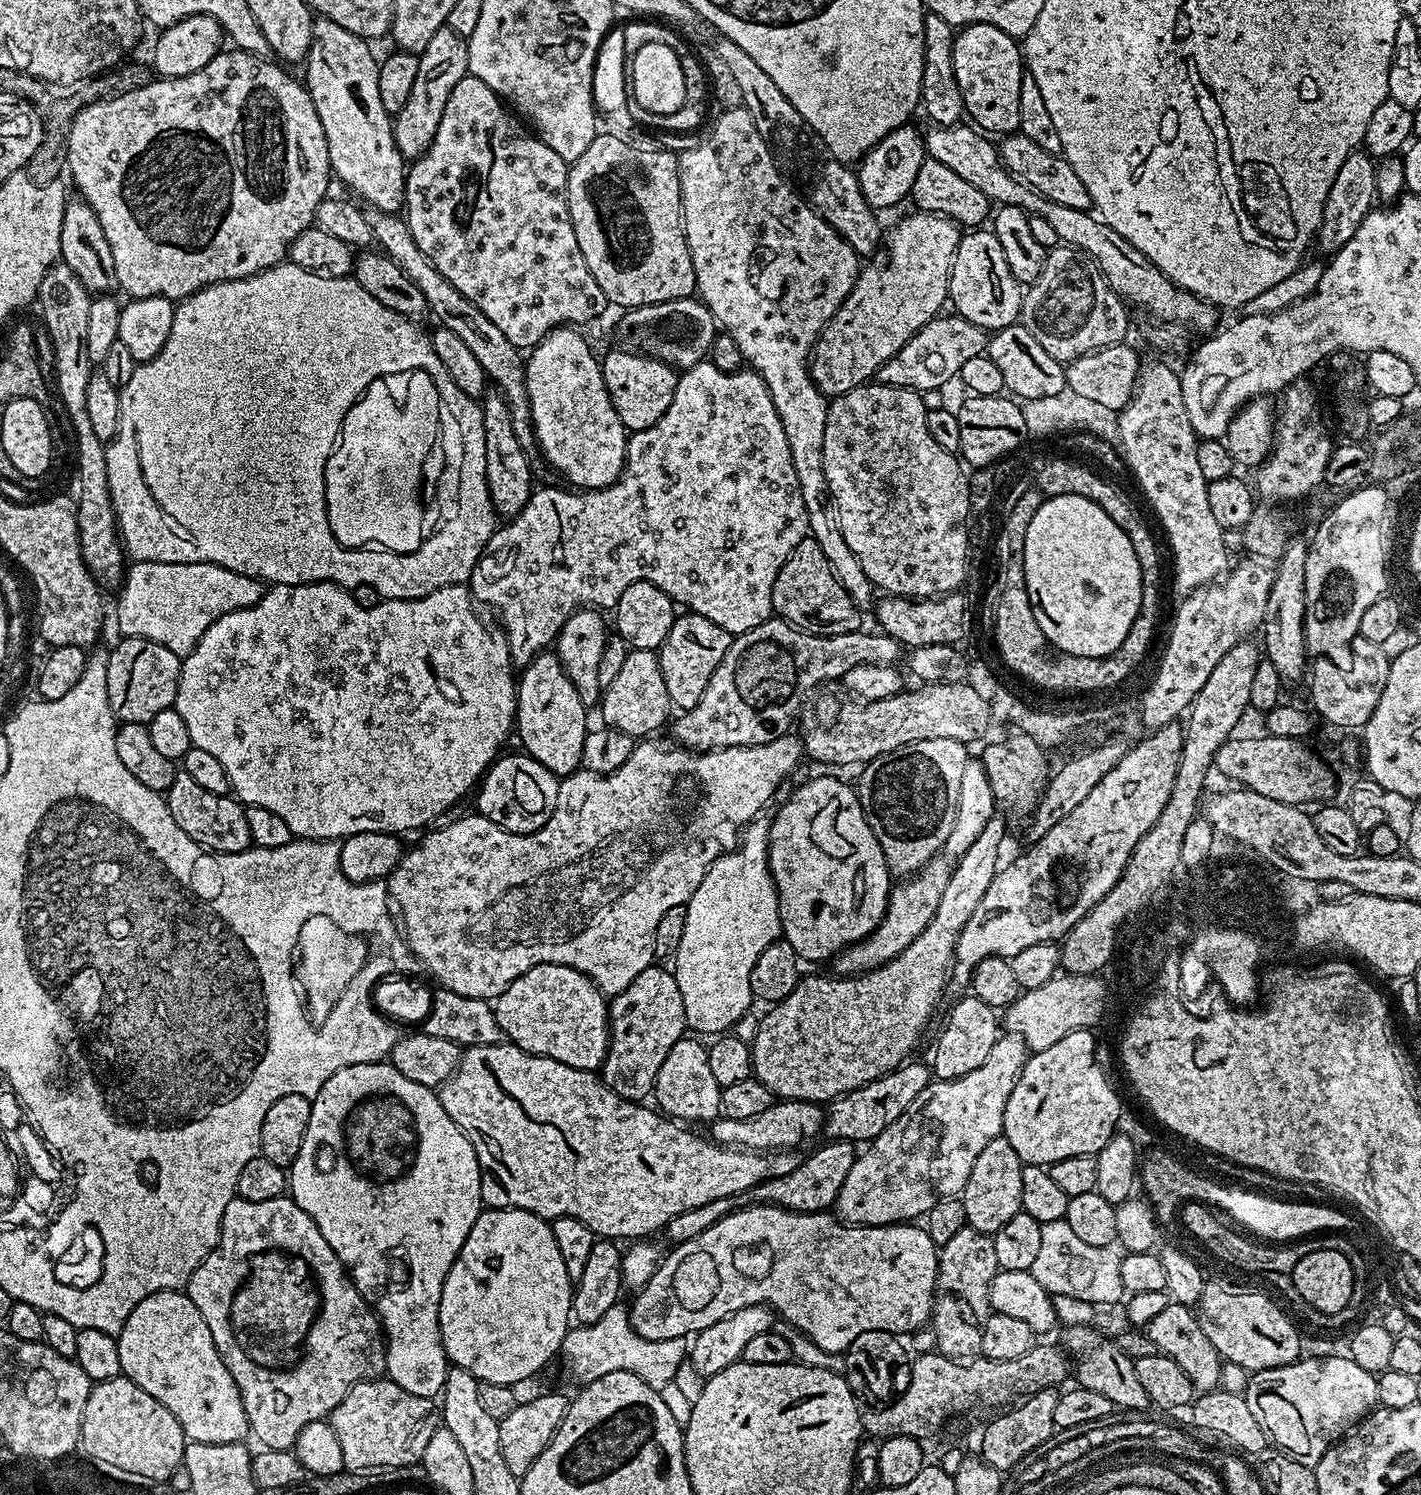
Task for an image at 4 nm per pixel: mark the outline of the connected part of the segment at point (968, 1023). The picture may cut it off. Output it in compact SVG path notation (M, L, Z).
M965 996L948 1012L948 1021L936 1040L936 1053L930 1059L930 1067L937 1080L953 1080L962 1078L962 1074L970 1074L970 1070L978 1070L982 1062L986 1062L990 1050L994 1050L994 1042L1002 1035L1002 1024L998 1019L997 1009L986 1006L977 996Z

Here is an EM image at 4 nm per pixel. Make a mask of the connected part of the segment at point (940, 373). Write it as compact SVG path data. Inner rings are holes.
M941 314L935 320L926 322L894 358L887 360L876 371L875 379L881 384L910 388L913 392L922 393L935 388L943 389L951 380L960 375L962 365L969 358L981 355L987 349L989 333L983 328L974 326L955 314Z

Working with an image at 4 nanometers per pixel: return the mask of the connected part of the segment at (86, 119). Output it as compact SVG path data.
M231 51L217 52L213 60L202 66L202 70L194 70L194 74L182 78L154 78L148 85L120 97L96 100L73 117L66 132L67 175L72 175L80 191L77 192L79 199L86 201L94 214L98 214L98 222L102 222L102 230L106 230L106 242L110 242L110 254L114 254L116 283L119 291L125 292L125 297L137 300L165 296L167 300L179 302L211 284L246 278L265 268L273 268L289 255L294 240L307 228L313 227L319 204L329 195L328 180L332 176L332 167L326 134L307 87L297 77L296 81L290 73L283 72L288 70L271 59L252 52Z

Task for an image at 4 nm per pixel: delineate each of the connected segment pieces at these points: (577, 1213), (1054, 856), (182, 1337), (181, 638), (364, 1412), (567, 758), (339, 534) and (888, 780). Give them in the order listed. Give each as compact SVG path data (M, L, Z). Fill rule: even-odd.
M501 1042L465 1048L460 1053L460 1061L456 1073L446 1083L440 1085L438 1095L442 1102L442 1110L454 1118L458 1130L470 1138L470 1146L474 1146L474 1154L480 1163L480 1185L482 1198L488 1208L517 1208L526 1210L530 1214L538 1214L543 1220L549 1222L557 1220L559 1216L578 1218L593 1234L600 1238L607 1238L613 1242L636 1242L641 1238L655 1237L655 1232L667 1229L668 1223L678 1214L686 1210L694 1210L698 1206L706 1206L706 1202L719 1200L732 1200L739 1192L755 1189L757 1184L763 1184L771 1176L785 1176L790 1170L798 1167L801 1157L792 1150L776 1150L771 1155L763 1152L753 1152L743 1148L726 1148L711 1139L703 1140L695 1136L687 1127L681 1126L677 1121L645 1106L635 1100L627 1100L604 1083L596 1072L583 1072L574 1066L566 1066L566 1062L554 1062L554 1058L535 1056L524 1052L516 1044Z
M1179 723L1155 729L1137 744L1135 741L1079 806L1074 806L1062 822L1050 826L1042 838L1031 841L1017 860L1009 864L1007 861L997 871L956 943L956 958L950 973L953 985L967 989L972 972L982 958L1010 958L1026 950L1026 946L1063 941L1065 934L1114 890L1118 878L1122 878L1122 870L1126 870L1126 862L1130 862L1134 846L1158 822L1158 814L1162 814L1174 790L1183 748L1184 728ZM1060 860L1080 871L1076 901L1066 905L1064 912L1060 912L1059 902L1052 900Z
M173 1290L171 1292L159 1292L158 1294L150 1294L142 1302L138 1302L138 1306L134 1306L134 1310L130 1314L130 1318L126 1318L126 1322L122 1326L118 1337L118 1358L122 1358L121 1373L127 1376L129 1380L133 1380L138 1386L142 1386L142 1390L146 1390L146 1394L150 1394L154 1398L158 1398L158 1402L162 1402L162 1406L166 1406L166 1410L170 1410L170 1414L174 1414L174 1418L178 1418L178 1422L182 1426L185 1437L193 1444L239 1444L249 1435L250 1429L248 1419L244 1413L244 1403L240 1397L238 1386L234 1382L234 1378L230 1374L230 1370L226 1370L226 1366L222 1362L222 1358L218 1354L218 1350L214 1346L214 1338L210 1338L210 1326L206 1326L206 1322L202 1318L202 1314L198 1314L198 1306L194 1306L194 1302L183 1291Z
M137 560L125 571L120 590L120 601L116 604L119 635L141 636L158 642L158 646L166 646L166 650L183 658L198 646L198 638L222 614L254 606L254 602L264 597L266 588L261 581L217 564Z
M377 1378L374 1380L363 1380L358 1382L346 1394L346 1398L342 1398L342 1402L338 1402L338 1406L334 1409L330 1417L330 1423L334 1430L334 1435L338 1437L338 1446L342 1446L342 1462L345 1469L350 1472L363 1473L364 1468L408 1468L411 1464L419 1465L424 1458L426 1445L430 1442L430 1438L434 1438L436 1429L441 1427L442 1416L438 1411L438 1404L435 1399L427 1400L418 1394L410 1394L410 1390L402 1390L402 1386L398 1386L395 1382L387 1378Z
M555 651L541 652L519 673L515 731L518 736L520 732L523 751L558 777L569 776L581 767L582 742L590 731L588 712Z
M422 370L380 376L374 382L370 382L370 386L350 406L340 427L340 439L337 440L324 467L324 501L328 511L330 530L343 548L363 549L365 546L375 546L385 552L418 550L418 546L424 540L418 531L418 525L424 515L416 509L412 492L416 490L418 474L421 473L421 451L426 447L427 442L433 440L432 431L440 428L440 416L442 420L440 389L436 387L430 374ZM376 424L388 426L390 430L394 430L394 434L398 434L394 436L398 440L392 440L398 444L388 444L388 448L382 450L378 460L376 460L376 454L374 458L370 458L370 452L376 452L370 446L376 446L376 444L368 442L368 440L376 440L368 436L368 432L372 434L372 430L376 430Z
M954 738L916 740L912 744L874 758L859 769L860 781L855 781L854 784L856 795L860 797L866 822L870 822L870 830L874 830L874 838L878 838L882 846L882 854L893 877L908 878L919 873L924 864L930 862L930 858L943 849L946 838L950 838L950 830L954 830L956 821L962 778L966 774L970 759L968 752L969 745Z

